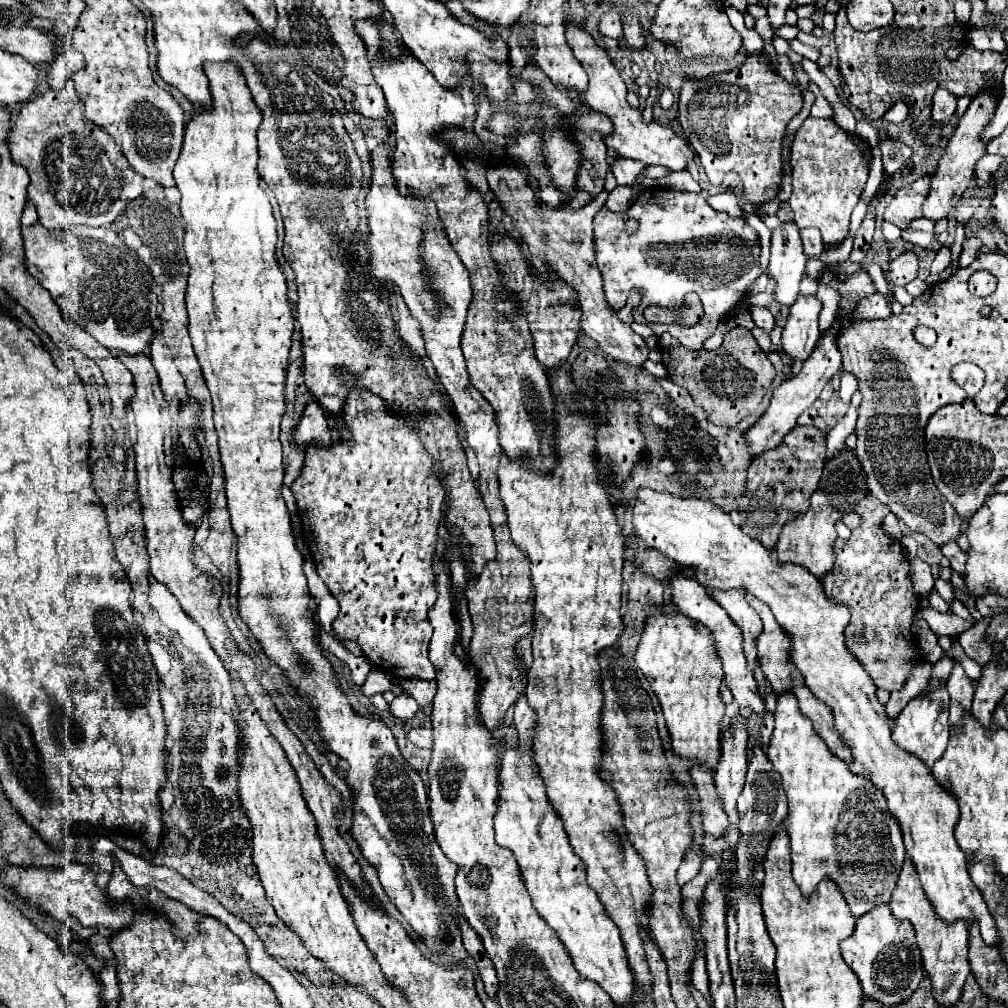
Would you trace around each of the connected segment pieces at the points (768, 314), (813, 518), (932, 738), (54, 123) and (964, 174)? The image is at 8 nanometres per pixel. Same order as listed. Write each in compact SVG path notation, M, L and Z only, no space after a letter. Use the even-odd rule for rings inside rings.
M750 307L750 313L752 313L752 319L756 323L756 327L760 327L762 331L766 331L768 335L774 331L776 327L776 317L770 309L764 309L764 307Z
M854 449L836 451L834 459L824 465L824 473L816 493L810 499L810 507L800 517L792 517L788 525L784 525L780 539L776 543L776 555L780 563L796 563L804 565L812 575L822 577L834 565L832 543L836 541L836 521L842 521L846 513L852 513L856 501L864 499L868 485L864 481L864 471L860 471L860 461L856 459Z
M942 683L928 695L914 697L912 701L908 701L908 705L902 709L902 713L896 717L892 739L902 749L918 755L928 767L932 767L934 761L942 757L942 753L946 751L946 745L948 745L948 729L950 729L948 727L948 705L950 705L950 697L948 697L946 683Z
M71 78L64 88L50 89L22 107L8 131L6 143L12 161L30 173L28 199L36 207L40 225L48 231L72 225L110 225L136 197L142 195L144 177L130 169L116 141L84 117L84 105L76 97Z
M988 85L988 89L982 89L982 93L976 93L970 107L966 109L962 119L958 121L958 127L956 127L954 135L950 137L950 141L948 141L948 145L944 149L944 155L942 155L938 167L936 167L932 187L930 187L930 195L928 195L926 203L924 203L924 217L934 219L934 221L946 217L952 211L952 207L960 201L962 193L968 189L968 185L970 185L970 181L974 177L974 165L986 153L986 141L982 141L980 133L994 119L998 99L1000 97L996 97L996 91L992 91L992 85Z

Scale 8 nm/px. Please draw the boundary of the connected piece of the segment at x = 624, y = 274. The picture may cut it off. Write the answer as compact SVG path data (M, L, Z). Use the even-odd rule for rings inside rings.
M652 187L644 189L636 201L630 205L628 211L612 213L608 209L600 209L594 217L594 237L596 237L596 263L604 279L604 293L606 301L612 305L614 311L624 307L624 301L628 297L628 291L638 287L642 291L642 303L634 311L634 321L648 325L658 337L662 333L670 333L676 337L684 347L688 349L702 349L704 341L710 339L718 327L718 323L726 317L732 317L736 313L736 307L746 297L748 287L760 277L760 239L758 233L744 221L734 219L722 211L714 211L708 201L700 193L678 193L668 191L664 187ZM634 219L638 223L636 233L626 231L626 221ZM698 291L698 297L704 307L704 317L692 325L692 327L680 327L680 323L672 325L660 325L660 323L648 323L642 315L642 309L650 305L660 305L668 309L676 309L684 303L686 293Z

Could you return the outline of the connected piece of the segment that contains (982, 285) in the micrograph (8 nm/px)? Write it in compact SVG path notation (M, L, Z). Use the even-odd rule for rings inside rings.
M976 271L970 277L970 289L976 295L988 295L990 291L994 291L994 277L986 271Z

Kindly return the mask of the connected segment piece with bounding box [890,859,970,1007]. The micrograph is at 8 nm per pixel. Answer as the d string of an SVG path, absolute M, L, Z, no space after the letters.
M908 859L904 861L896 889L892 893L890 909L898 919L908 919L914 925L916 941L918 941L918 947L922 951L922 963L924 963L924 969L932 981L932 993L934 993L936 1001L944 1007L952 1005L952 1001L956 1003L960 997L962 985L970 973L968 925L964 925L964 921L954 921L952 925L948 925L946 921L940 921L940 917L936 917L936 911L932 909L932 903L928 901L926 893L922 891L922 885L916 877L916 869Z

